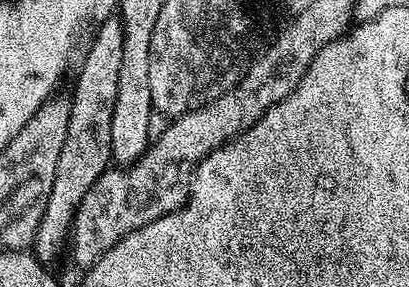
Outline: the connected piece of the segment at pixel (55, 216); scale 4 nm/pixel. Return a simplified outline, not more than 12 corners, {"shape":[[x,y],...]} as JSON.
{"shape":[[96,24],[32,250],[67,251],[87,189],[110,170],[123,25]]}

